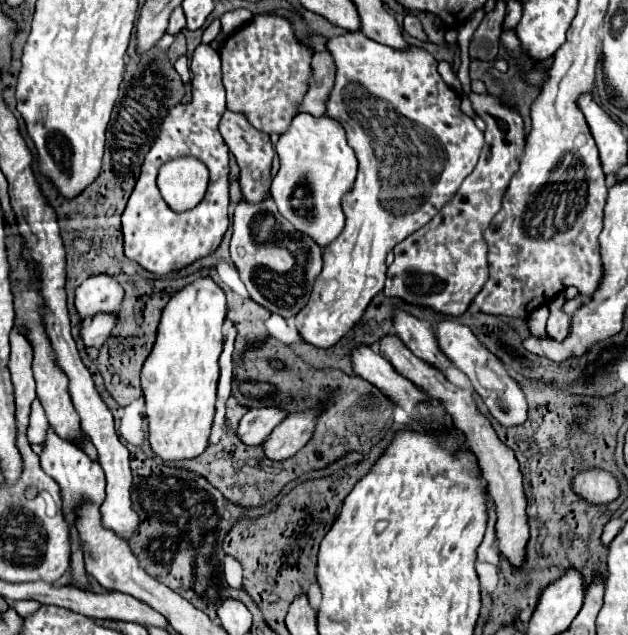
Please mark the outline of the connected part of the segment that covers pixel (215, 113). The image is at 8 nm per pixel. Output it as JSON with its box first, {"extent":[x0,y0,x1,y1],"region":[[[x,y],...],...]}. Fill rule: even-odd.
{"extent":[122,45,230,277],"region":[[[200,45],[192,57],[192,101],[172,107],[160,125],[160,135],[152,141],[144,163],[140,165],[140,177],[122,213],[122,235],[124,235],[124,255],[136,261],[146,271],[162,277],[172,271],[180,271],[194,261],[214,253],[230,225],[228,221],[228,175],[230,175],[230,151],[224,143],[218,123],[226,111],[226,91],[222,85],[222,63],[218,51],[210,45]],[[192,155],[208,165],[210,185],[204,201],[186,213],[176,213],[168,209],[158,187],[156,177],[162,163]]]}

